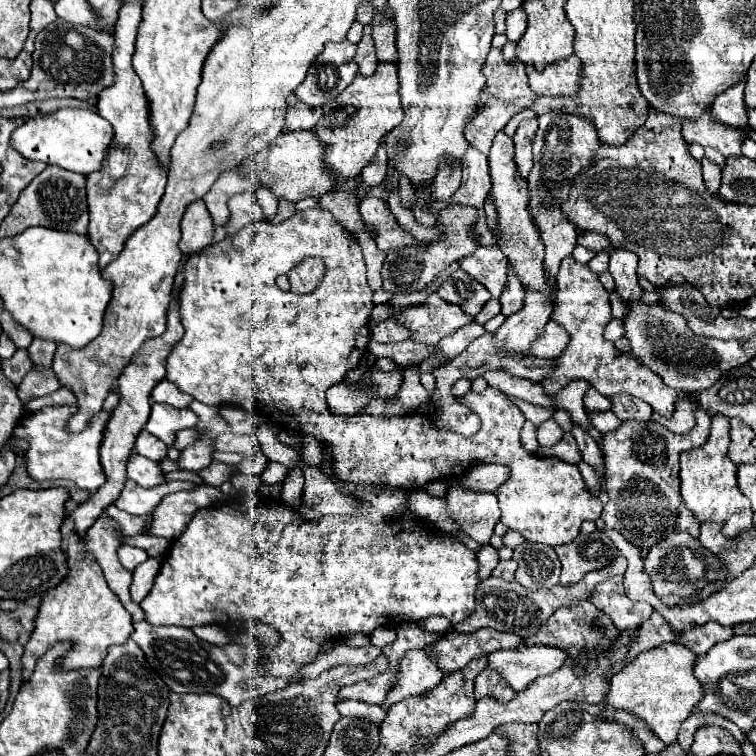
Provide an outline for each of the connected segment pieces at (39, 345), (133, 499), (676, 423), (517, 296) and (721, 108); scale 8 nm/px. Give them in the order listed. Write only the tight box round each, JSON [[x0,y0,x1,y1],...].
[[29,337,57,365],[115,479,195,515],[653,397,695,433],[501,273,525,317],[711,83,749,129]]

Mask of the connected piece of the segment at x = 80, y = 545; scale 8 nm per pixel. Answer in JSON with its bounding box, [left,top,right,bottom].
[23,531,133,677]

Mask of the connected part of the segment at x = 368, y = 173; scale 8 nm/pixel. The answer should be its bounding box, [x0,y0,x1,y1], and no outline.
[363,163,387,185]

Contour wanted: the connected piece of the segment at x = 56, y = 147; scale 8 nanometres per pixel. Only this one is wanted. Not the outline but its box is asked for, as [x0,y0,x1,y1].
[11,109,111,175]

